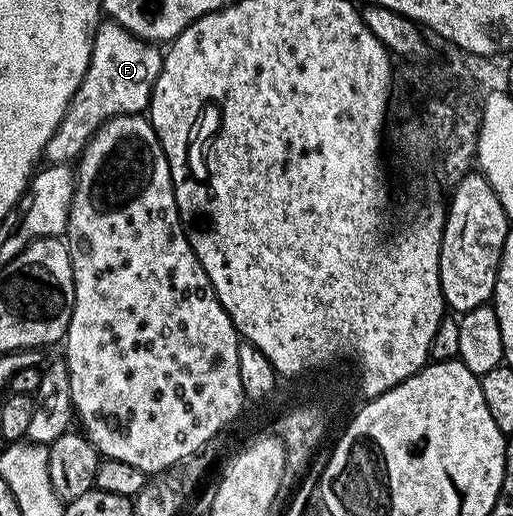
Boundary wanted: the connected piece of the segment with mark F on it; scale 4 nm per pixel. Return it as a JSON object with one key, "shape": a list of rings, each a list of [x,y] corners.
{"shape":[[[113,21],[99,22],[97,29],[94,31],[94,40],[92,41],[92,53],[90,54],[90,64],[84,73],[84,81],[80,81],[80,89],[72,97],[56,133],[48,141],[44,152],[44,159],[47,164],[64,163],[69,164],[77,160],[82,154],[86,142],[96,134],[108,119],[117,115],[141,115],[150,106],[152,89],[156,77],[160,77],[164,51],[157,42],[149,39],[138,39],[133,31],[124,29],[119,23]]]}

